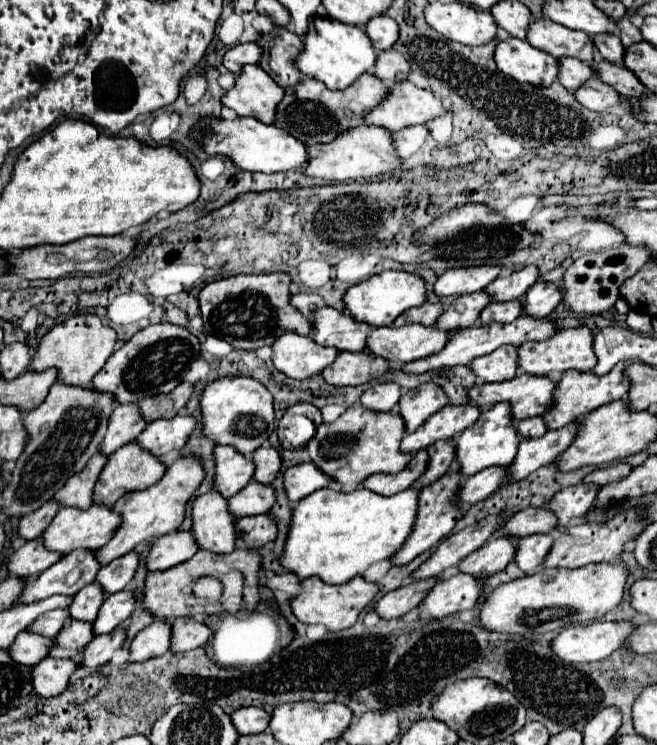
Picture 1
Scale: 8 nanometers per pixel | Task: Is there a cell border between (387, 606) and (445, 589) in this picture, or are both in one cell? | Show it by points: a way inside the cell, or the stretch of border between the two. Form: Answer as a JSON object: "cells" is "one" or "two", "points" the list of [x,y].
{"cells":"two","points":[[416,611],[419,609],[420,603],[423,603],[423,600],[425,600],[427,594],[431,591],[431,588],[434,588],[435,584],[442,578]]}

